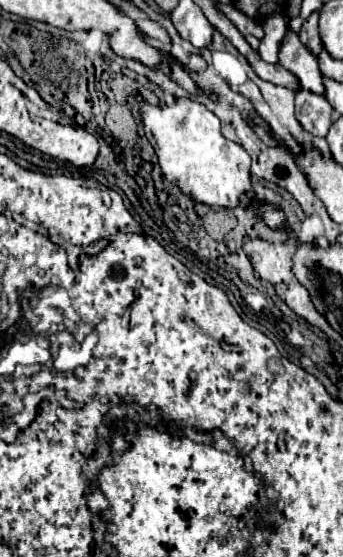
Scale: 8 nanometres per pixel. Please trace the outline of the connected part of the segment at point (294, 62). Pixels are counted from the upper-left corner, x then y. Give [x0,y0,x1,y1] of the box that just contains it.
[280,31,324,95]

